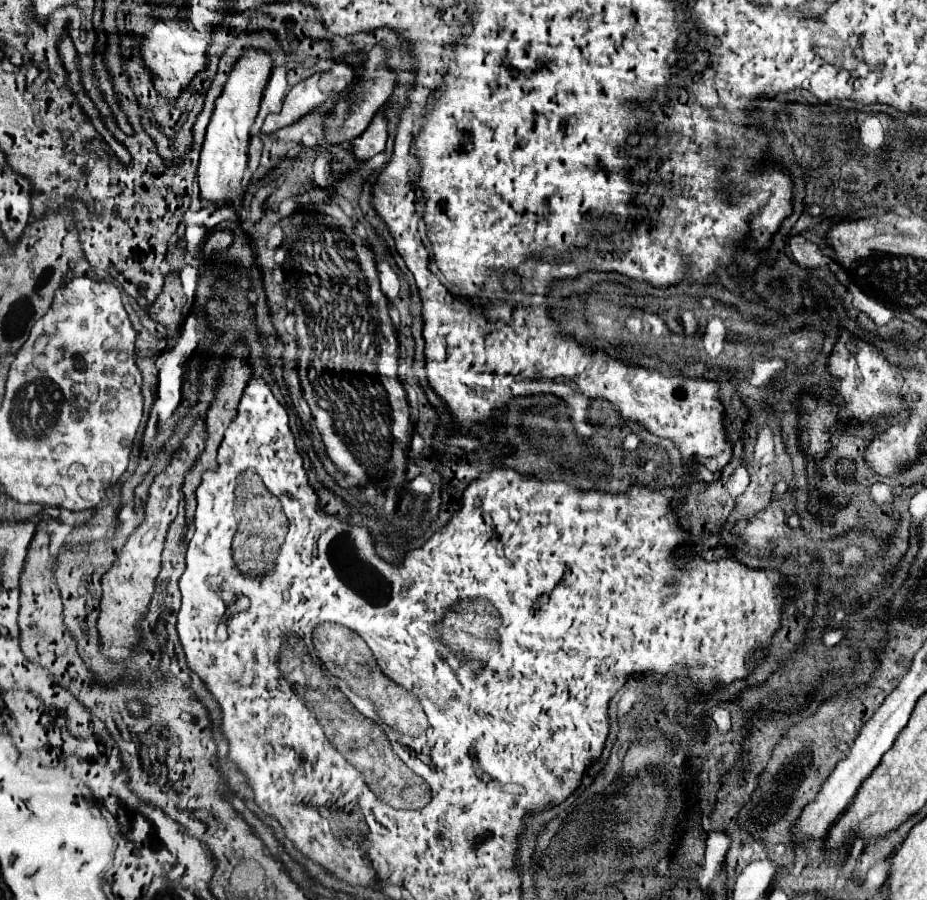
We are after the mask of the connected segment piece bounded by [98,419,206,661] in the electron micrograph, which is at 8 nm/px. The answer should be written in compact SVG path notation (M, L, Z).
M198 419L188 435L182 439L182 445L174 451L168 467L158 473L148 489L148 501L144 505L144 521L134 529L124 547L116 553L112 567L102 577L102 601L100 601L100 645L102 653L114 661L126 661L132 655L132 647L140 641L138 637L138 621L148 611L148 601L154 593L154 583L160 573L160 553L164 547L164 537L178 513L178 503L182 499L182 483L184 475L194 467L198 455L204 451L206 439L206 423Z

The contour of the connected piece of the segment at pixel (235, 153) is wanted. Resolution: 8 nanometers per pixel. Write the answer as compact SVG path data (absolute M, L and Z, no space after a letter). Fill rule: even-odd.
M246 49L244 57L236 61L222 95L216 99L216 109L206 129L206 139L200 151L200 167L198 167L202 199L214 207L228 207L226 205L228 201L232 201L236 195L242 195L240 181L248 159L246 149L250 141L250 127L258 115L262 91L266 87L270 71L272 71L272 59L268 53Z

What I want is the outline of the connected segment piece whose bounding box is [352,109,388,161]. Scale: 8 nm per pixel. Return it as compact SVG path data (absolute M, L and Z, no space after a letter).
M384 109L376 113L368 129L352 141L352 155L358 161L368 161L376 153L382 153L386 147L386 119L384 119Z

